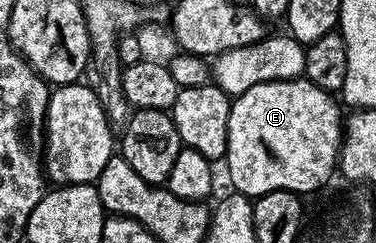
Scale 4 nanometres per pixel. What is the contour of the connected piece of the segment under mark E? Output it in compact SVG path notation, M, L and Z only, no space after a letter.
M290 78L257 84L238 95L231 103L229 136L227 137L227 174L236 191L254 200L274 190L292 190L306 196L319 190L327 177L337 170L339 143L343 140L344 115L339 115L340 103L332 94L317 88L308 78Z

